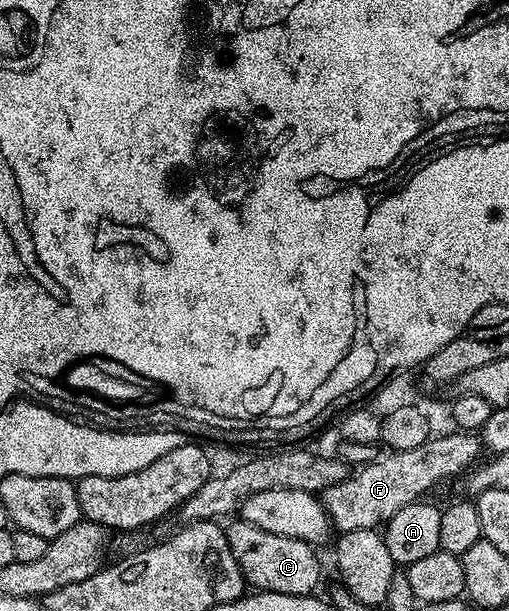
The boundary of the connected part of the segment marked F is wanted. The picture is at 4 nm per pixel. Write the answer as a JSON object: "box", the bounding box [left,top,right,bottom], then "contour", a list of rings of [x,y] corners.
{"box":[321,430,481,533],"contour":[[[451,430],[448,436],[436,435],[427,440],[417,450],[404,452],[388,451],[387,456],[380,455],[373,464],[364,464],[356,474],[337,482],[337,486],[329,486],[321,494],[323,509],[329,514],[332,525],[340,533],[353,530],[378,529],[386,525],[397,510],[416,503],[434,484],[455,476],[465,468],[470,469],[476,463],[481,441],[478,435],[469,432]]]}

